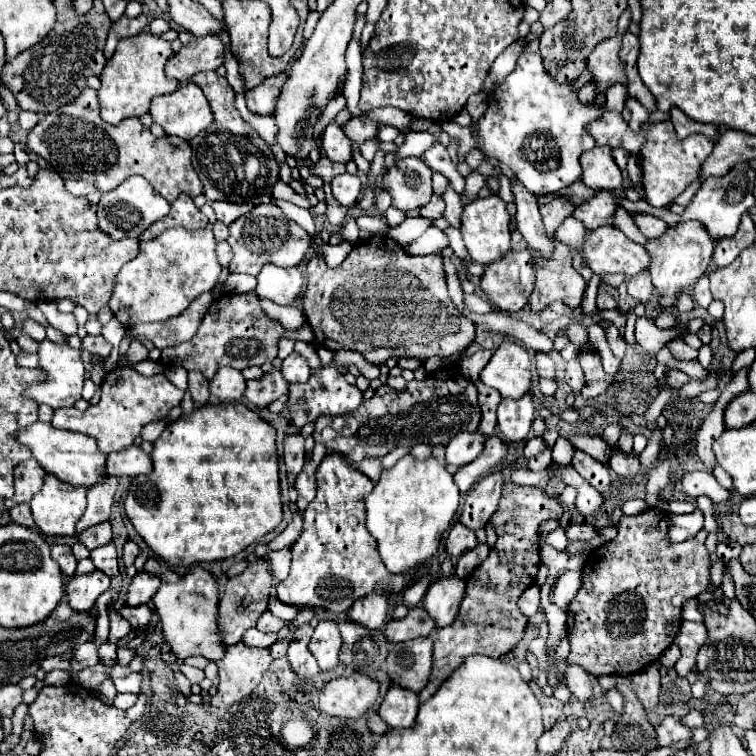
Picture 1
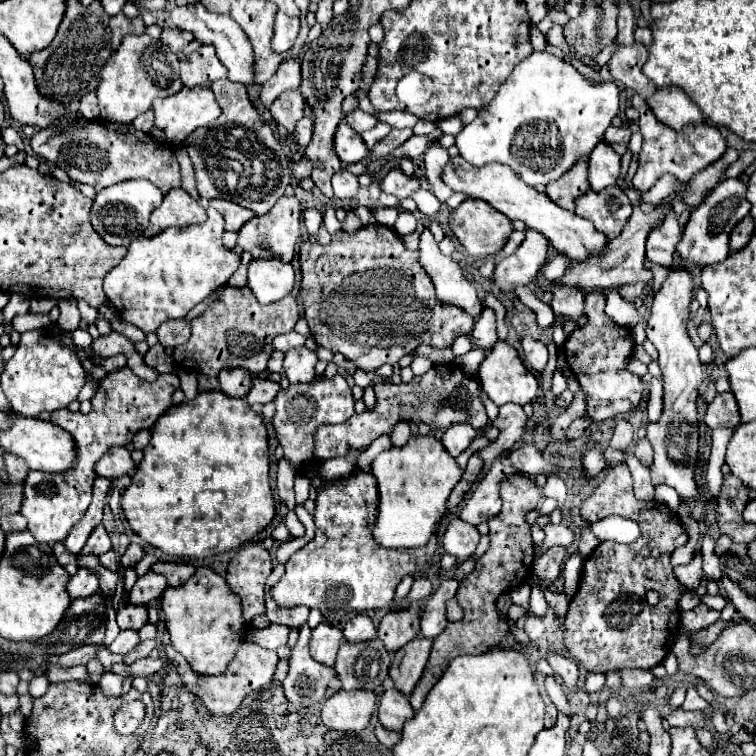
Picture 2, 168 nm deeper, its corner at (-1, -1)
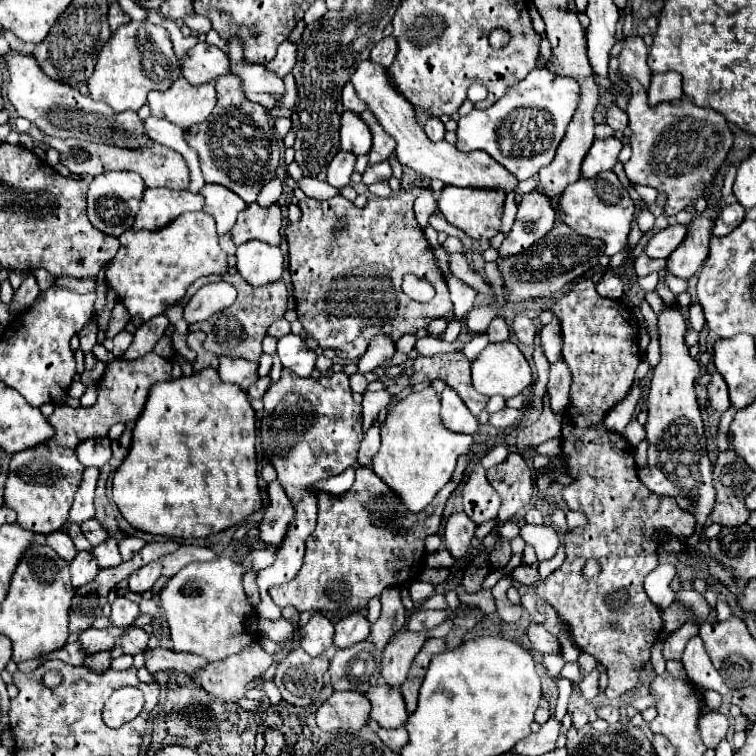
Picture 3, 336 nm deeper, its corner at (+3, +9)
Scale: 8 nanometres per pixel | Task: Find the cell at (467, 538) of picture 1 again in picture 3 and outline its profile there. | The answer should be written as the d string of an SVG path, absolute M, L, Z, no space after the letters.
M454 512L444 528L444 544L446 550L456 558L462 560L468 554L470 540L474 538L476 524L464 512Z

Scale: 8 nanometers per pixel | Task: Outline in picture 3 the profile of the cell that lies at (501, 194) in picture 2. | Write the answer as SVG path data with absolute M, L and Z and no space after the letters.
M370 58L366 62L360 62L356 66L352 80L350 80L358 92L358 96L366 102L366 106L374 112L378 122L388 130L388 134L396 140L396 156L400 164L412 168L418 176L422 178L438 178L444 184L452 186L472 186L472 188L502 188L506 192L512 192L518 184L518 180L504 170L494 158L488 158L488 154L474 150L474 152L460 152L456 146L448 144L446 140L442 142L432 142L424 134L416 108L392 86L392 80L388 78L388 68L372 62Z

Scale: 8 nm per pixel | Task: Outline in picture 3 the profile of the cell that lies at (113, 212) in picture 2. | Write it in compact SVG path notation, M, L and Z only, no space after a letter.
M104 172L96 176L88 188L88 220L104 234L120 236L134 224L144 190L146 186L136 172Z

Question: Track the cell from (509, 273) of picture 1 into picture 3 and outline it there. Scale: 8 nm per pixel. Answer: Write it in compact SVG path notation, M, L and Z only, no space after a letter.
M534 188L532 192L524 194L522 202L518 204L514 226L498 248L500 258L520 254L530 248L536 240L548 234L548 230L552 230L554 218L556 212L552 206L552 198L546 192Z

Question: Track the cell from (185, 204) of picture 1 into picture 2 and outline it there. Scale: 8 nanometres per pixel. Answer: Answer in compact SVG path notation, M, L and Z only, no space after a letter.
M176 188L164 196L164 202L150 216L150 224L144 236L156 236L170 226L190 226L202 224L206 220L204 208L182 188Z

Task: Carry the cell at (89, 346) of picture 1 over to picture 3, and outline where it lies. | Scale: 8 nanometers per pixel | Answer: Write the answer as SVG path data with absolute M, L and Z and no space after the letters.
M116 302L114 312L112 312L112 318L110 318L110 324L108 324L108 332L106 332L106 336L114 338L118 332L124 330L124 326L126 326L128 320L130 320L128 310L124 310L124 304L122 304L122 302Z

